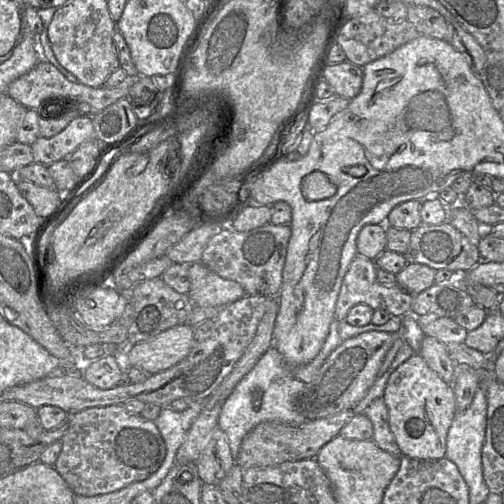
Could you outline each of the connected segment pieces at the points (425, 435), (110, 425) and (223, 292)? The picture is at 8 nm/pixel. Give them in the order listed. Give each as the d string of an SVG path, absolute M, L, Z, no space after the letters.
M418 353L390 375L383 399L388 409L390 429L402 455L420 460L438 460L445 456L447 433L458 412L453 385L445 382Z
M123 406L91 407L69 414L61 439L62 449L54 467L74 494L96 496L120 490L147 479L156 472L166 456L166 446L153 421L129 413Z
M202 262L189 265L189 298L200 307L224 307L244 297L244 288L207 268Z

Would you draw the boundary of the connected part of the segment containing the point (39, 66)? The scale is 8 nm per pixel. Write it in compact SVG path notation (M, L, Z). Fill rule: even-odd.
M37 42L37 53L38 53L38 58L39 61L36 64L36 66L30 70L28 73L20 76L19 78L15 79L14 81L12 81L7 89L7 94L12 97L13 99L15 99L16 101L18 101L20 104L22 104L23 106L25 106L27 109L35 109L38 110L40 109L40 114L41 116L44 116L43 112L44 108L47 104L47 106L49 106L44 112L47 112L49 109L51 109L51 118L55 118L56 115L58 115L58 113L61 113L60 115L58 115L58 118L62 116L62 114L65 114L66 112L72 111L72 109L75 109L75 112L79 112L80 116L89 116L89 117L93 117L95 115L97 115L99 112L101 112L104 108L106 108L107 106L115 103L117 100L119 100L120 98L124 98L124 97L128 97L128 94L130 92L131 87L134 85L134 83L137 80L137 77L131 77L131 76L126 76L126 78L117 86L115 87L106 87L106 86L101 86L101 87L91 87L91 86L87 86L84 85L82 83L72 83L71 81L69 81L55 66L53 66L48 59L45 57L44 53L43 53L43 49L41 47L38 47L38 42Z

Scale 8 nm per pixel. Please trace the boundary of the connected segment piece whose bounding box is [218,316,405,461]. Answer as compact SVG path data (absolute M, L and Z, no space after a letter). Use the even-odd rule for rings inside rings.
M391 316L390 320L383 325L368 324L361 327L350 325L347 321L335 317L319 354L310 363L296 368L289 367L282 354L275 347L270 347L253 369L240 380L221 408L218 428L227 435L234 461L238 456L242 440L259 423L277 421L299 425L307 421L296 409L295 398L318 373L330 353L345 340L370 331L397 334L379 369L378 376L382 376L405 343L399 335L401 324L402 317L400 316Z

